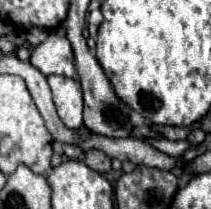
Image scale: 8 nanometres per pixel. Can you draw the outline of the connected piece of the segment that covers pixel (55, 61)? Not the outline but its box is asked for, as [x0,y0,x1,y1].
[29,35,79,81]

